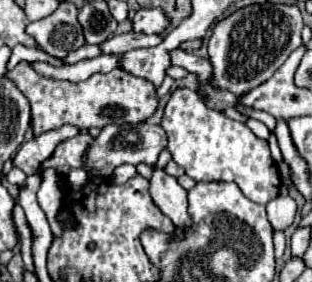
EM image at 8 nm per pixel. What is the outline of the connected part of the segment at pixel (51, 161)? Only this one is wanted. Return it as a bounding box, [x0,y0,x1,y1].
[43,133,93,177]

